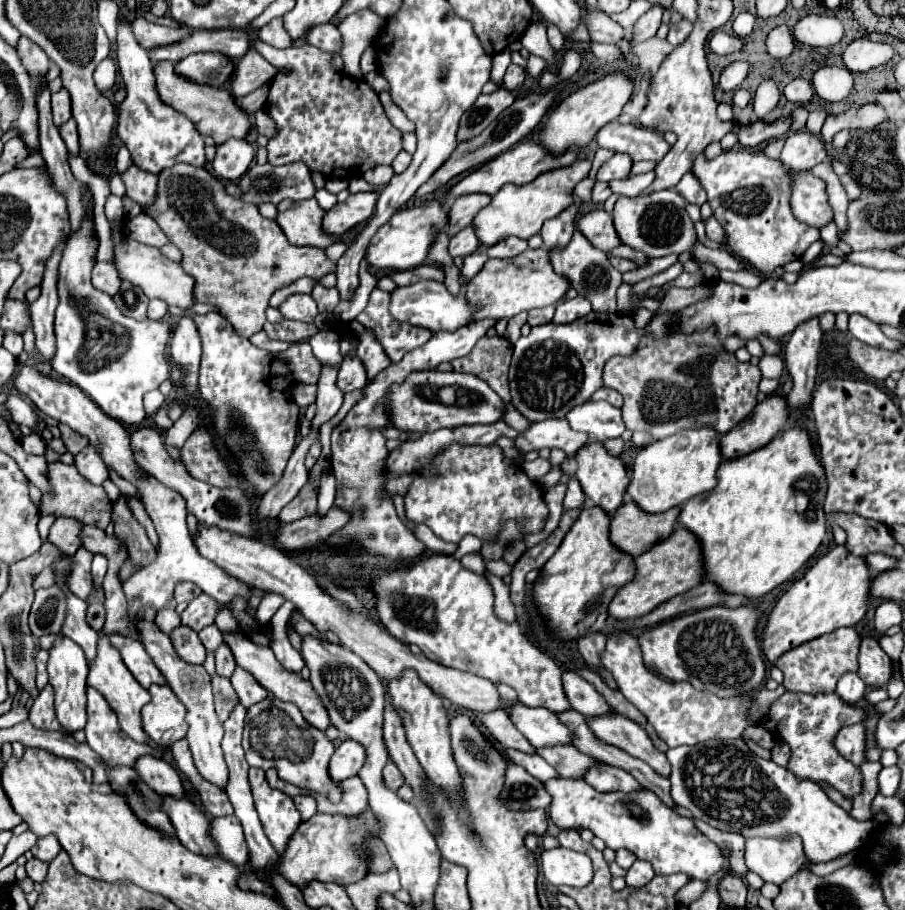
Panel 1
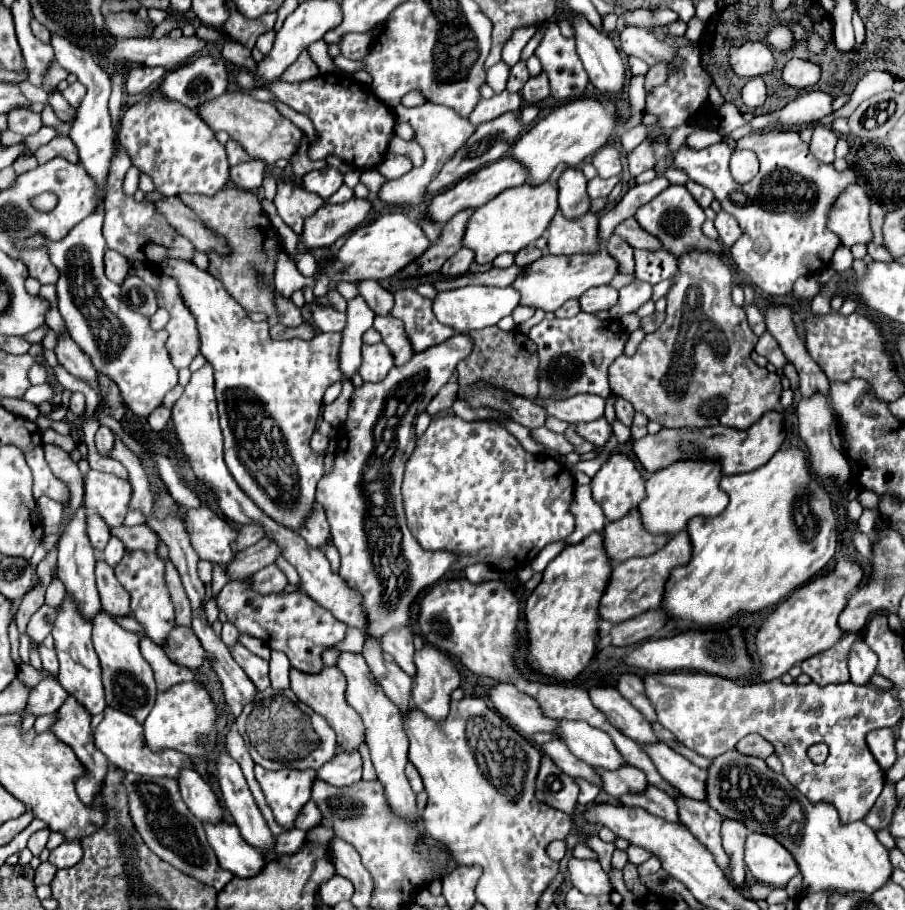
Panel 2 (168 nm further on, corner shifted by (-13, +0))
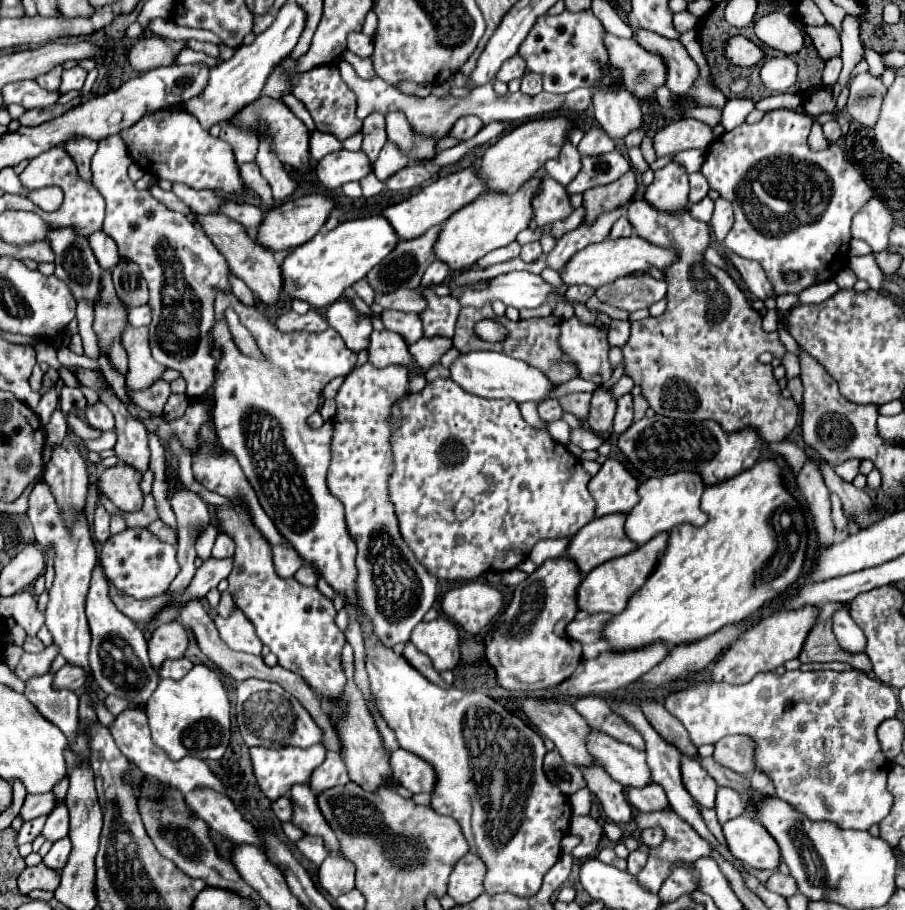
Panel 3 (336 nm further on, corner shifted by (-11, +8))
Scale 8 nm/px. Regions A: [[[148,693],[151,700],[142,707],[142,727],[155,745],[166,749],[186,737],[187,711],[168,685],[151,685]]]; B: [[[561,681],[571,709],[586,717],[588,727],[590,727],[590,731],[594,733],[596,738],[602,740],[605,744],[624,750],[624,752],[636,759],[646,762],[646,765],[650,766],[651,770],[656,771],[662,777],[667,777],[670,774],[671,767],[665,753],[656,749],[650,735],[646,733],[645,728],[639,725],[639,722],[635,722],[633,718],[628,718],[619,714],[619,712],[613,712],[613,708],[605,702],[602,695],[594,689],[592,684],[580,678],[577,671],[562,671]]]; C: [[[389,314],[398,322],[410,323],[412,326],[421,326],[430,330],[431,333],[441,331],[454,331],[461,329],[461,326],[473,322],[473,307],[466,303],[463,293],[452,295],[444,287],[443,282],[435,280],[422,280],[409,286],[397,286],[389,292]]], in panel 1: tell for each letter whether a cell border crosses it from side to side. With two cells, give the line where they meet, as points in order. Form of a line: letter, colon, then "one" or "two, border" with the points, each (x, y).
A: one
B: two, border (612, 712), (599, 716), (586, 717)
C: one

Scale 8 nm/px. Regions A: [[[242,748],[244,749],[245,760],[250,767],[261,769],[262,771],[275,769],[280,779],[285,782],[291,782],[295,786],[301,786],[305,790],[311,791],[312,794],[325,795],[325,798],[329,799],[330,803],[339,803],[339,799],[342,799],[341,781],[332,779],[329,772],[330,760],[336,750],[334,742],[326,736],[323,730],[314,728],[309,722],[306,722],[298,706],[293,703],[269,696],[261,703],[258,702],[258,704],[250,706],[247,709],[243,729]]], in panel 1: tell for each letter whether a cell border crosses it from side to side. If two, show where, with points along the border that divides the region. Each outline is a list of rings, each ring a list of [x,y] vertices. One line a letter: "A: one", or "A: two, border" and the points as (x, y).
A: one

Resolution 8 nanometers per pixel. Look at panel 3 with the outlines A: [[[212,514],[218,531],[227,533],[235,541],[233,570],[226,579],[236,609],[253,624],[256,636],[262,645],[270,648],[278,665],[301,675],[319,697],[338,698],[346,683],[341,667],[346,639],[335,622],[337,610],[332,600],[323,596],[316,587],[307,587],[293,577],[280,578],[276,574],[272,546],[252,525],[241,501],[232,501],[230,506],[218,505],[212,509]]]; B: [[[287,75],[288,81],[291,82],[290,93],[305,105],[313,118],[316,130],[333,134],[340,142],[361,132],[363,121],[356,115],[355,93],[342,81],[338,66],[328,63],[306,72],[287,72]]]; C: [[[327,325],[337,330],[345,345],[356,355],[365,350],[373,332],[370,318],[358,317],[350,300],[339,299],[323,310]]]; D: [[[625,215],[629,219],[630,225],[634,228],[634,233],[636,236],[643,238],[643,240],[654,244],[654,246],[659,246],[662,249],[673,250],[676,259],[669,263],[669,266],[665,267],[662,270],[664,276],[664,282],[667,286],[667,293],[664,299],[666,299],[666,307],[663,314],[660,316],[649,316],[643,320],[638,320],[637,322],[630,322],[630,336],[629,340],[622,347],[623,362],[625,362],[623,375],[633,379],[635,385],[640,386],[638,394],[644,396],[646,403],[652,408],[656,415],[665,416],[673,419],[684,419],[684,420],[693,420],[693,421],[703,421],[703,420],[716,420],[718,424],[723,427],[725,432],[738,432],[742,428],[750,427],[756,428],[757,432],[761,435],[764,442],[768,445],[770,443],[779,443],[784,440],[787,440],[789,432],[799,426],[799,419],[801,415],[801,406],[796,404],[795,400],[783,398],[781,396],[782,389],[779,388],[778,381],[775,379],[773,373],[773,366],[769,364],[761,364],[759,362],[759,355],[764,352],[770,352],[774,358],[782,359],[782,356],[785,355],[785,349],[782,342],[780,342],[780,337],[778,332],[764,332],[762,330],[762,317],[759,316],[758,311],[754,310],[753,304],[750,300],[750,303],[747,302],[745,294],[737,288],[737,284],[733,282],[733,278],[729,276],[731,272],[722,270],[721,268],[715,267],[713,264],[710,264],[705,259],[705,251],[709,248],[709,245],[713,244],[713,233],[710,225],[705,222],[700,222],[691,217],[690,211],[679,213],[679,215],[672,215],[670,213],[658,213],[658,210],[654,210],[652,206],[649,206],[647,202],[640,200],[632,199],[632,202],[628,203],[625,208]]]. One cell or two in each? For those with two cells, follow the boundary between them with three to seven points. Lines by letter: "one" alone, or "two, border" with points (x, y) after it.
A: one
B: one
C: one
D: one

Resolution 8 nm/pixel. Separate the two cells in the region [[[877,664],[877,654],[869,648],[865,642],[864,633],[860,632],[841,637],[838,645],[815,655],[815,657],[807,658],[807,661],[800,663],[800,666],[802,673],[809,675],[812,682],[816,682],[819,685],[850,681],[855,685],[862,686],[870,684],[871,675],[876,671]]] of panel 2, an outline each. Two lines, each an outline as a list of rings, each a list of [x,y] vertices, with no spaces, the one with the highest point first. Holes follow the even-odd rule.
[[[860,632],[858,639],[851,645],[847,664],[850,682],[858,686],[870,684],[871,675],[877,669],[878,657],[866,644],[863,632]]]
[[[860,633],[849,634],[841,637],[838,645],[830,650],[807,658],[800,663],[802,673],[809,675],[812,682],[819,685],[829,683],[846,683],[850,681],[850,673],[847,664],[847,656],[851,645],[858,639]]]

